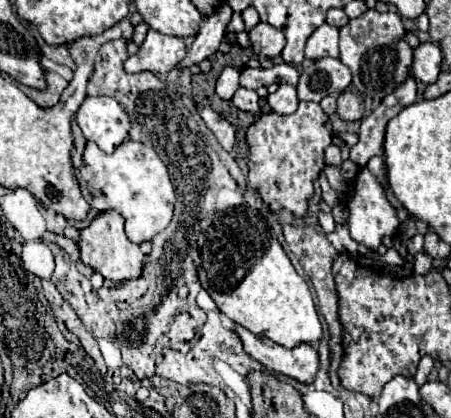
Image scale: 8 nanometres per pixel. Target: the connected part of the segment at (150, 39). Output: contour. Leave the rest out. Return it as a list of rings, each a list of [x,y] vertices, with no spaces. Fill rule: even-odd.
[[[149,29],[145,43],[139,47],[139,53],[125,61],[127,73],[153,71],[169,73],[185,57],[185,41],[181,37],[169,37],[159,31]]]

